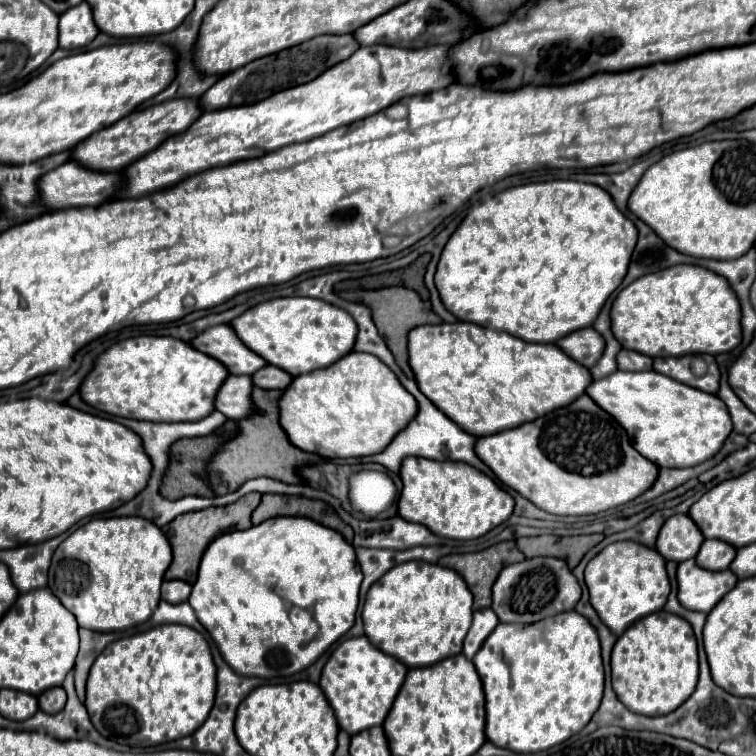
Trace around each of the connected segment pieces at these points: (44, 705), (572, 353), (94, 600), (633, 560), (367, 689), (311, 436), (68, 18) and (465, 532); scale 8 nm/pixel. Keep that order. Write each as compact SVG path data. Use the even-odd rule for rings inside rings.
M51 687L47 691L43 691L43 695L37 697L39 699L39 709L45 713L59 713L65 707L65 691L63 687Z
M593 327L579 329L579 331L559 339L555 345L561 351L565 351L573 361L577 361L579 365L583 365L587 369L591 369L599 361L599 357L603 355L603 349L605 349L603 337Z
M139 517L91 519L75 529L55 551L49 567L49 589L67 607L81 627L93 631L125 631L145 623L159 605L163 575L171 565L171 545L161 529Z
M617 541L597 553L587 563L585 585L589 587L593 609L617 637L637 619L661 611L671 591L665 559L655 549L637 541Z
M353 637L345 639L335 647L335 651L331 653L329 661L323 667L319 687L329 699L337 715L339 727L345 729L349 735L355 735L385 721L405 681L405 675L407 667L401 661L373 647L367 637Z
M355 351L327 369L293 377L279 399L279 423L287 439L297 449L325 459L367 457L383 451L407 427L411 415L415 415L415 399L395 379L393 371L375 355Z
M87 1L67 9L59 17L59 47L61 49L81 49L89 45L97 33L99 29L93 23L91 7Z
M407 457L401 463L399 475L401 475L401 481L403 481L403 489L401 489L399 505L397 505L401 519L409 519L411 523L421 523L439 537L461 539L461 541L477 539L477 537L485 535L487 531L495 529L497 525L501 525L503 521L507 521L509 515L513 513L513 507L515 507L515 501L511 499L509 493L499 489L481 471L477 471L473 467L463 467L463 463L435 463L435 461L429 461L429 459Z

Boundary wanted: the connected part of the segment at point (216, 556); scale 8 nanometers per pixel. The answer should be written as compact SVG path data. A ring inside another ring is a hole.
M279 517L247 531L219 535L201 559L189 605L237 675L291 677L313 665L353 627L361 581L363 573L359 571L355 549L343 535L305 517Z

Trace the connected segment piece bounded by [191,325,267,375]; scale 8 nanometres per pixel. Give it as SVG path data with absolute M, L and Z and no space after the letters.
M229 325L209 327L191 339L191 347L217 359L231 375L253 375L259 367L265 367L265 359L247 349Z

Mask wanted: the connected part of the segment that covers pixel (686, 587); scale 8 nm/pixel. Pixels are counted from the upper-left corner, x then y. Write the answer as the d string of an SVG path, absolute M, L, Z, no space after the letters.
M687 559L677 567L677 583L679 583L679 601L683 607L691 611L709 613L725 593L729 593L737 577L733 571L707 571L695 563L695 559Z

